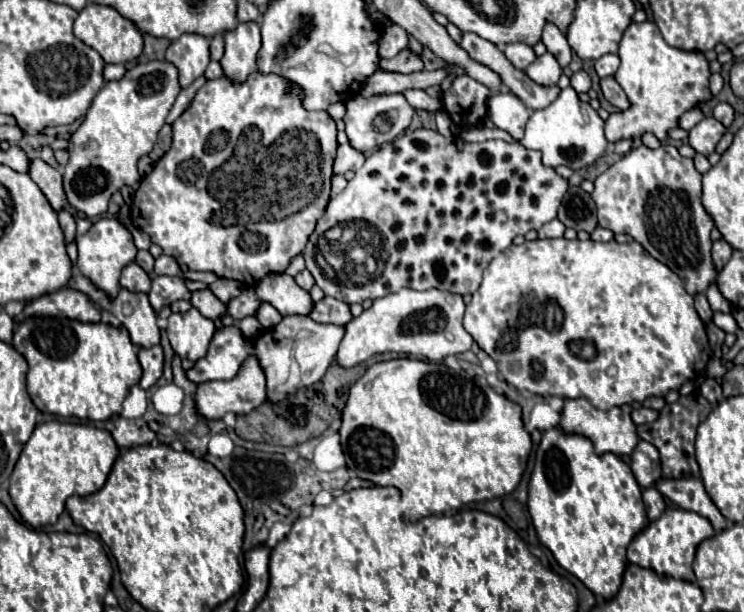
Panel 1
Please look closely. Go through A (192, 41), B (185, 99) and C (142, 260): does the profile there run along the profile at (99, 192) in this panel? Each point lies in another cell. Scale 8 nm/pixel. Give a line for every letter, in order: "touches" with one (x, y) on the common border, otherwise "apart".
A: touches (177, 72)
B: touches (170, 107)
C: apart

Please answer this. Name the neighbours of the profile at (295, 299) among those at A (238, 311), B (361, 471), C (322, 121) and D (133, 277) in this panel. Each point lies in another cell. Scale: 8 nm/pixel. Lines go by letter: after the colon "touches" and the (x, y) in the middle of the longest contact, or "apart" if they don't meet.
A: touches (255, 294)
B: apart
C: touches (267, 274)
D: apart

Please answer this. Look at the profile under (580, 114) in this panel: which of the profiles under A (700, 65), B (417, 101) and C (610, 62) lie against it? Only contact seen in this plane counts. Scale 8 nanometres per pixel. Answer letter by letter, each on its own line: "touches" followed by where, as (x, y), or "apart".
A: touches (604, 134)
B: apart
C: apart

